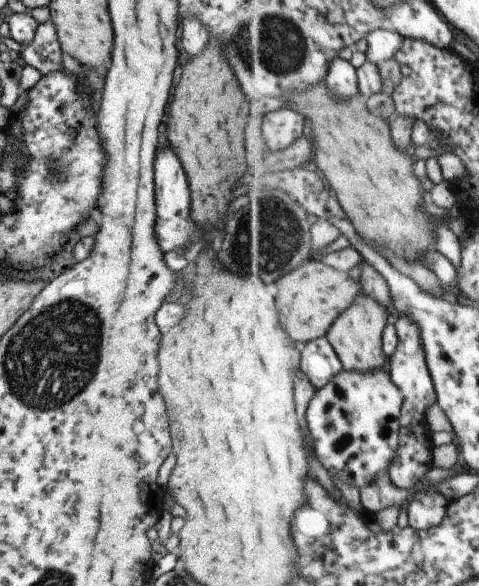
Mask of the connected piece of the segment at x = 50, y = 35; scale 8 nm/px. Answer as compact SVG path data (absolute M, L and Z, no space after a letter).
M48 18L46 23L37 24L33 40L19 52L25 65L34 67L40 75L63 69L60 62L61 49L56 30Z

